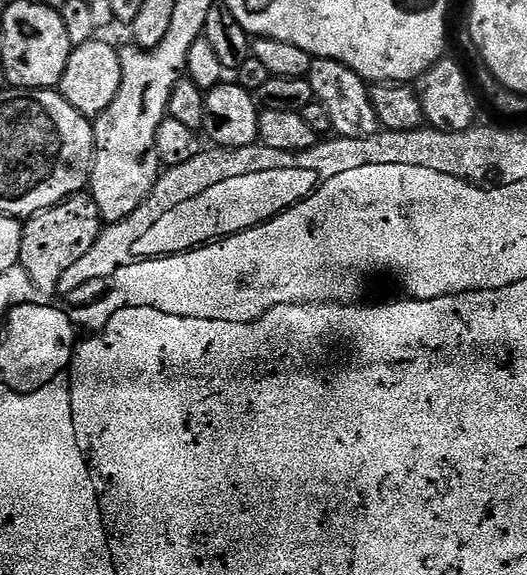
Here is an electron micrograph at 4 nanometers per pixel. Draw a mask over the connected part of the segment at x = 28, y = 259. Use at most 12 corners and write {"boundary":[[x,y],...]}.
{"boundary":[[90,194],[22,224],[19,267],[55,293],[102,231]]}

